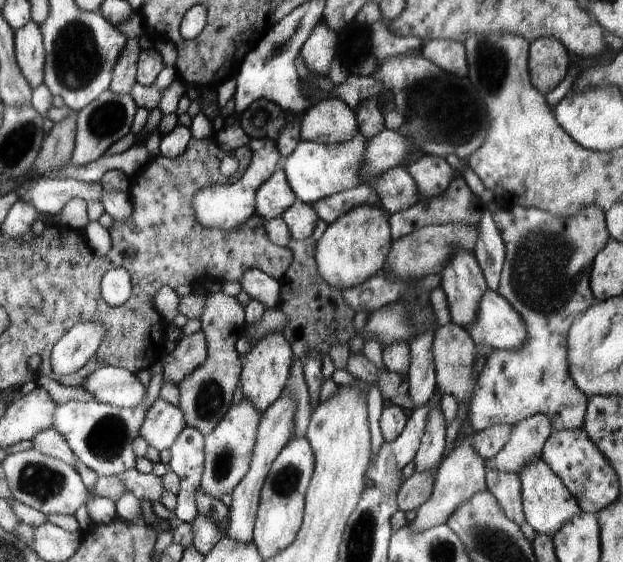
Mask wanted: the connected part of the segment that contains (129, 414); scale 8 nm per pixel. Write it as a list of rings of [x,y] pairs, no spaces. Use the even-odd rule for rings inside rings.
[[[161,367],[150,368],[153,371],[148,394],[136,407],[121,408],[90,400],[87,402],[69,401],[59,405],[56,412],[56,429],[62,432],[70,449],[76,457],[99,476],[118,476],[122,472],[135,469],[136,455],[133,441],[139,436],[148,408],[159,398],[163,377]]]

